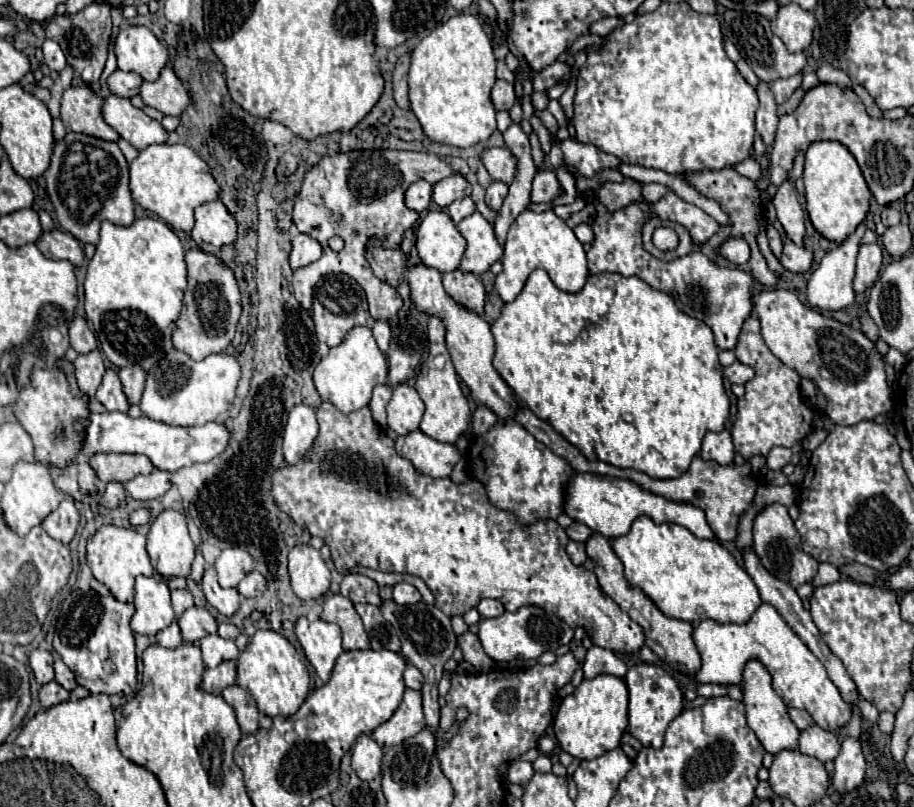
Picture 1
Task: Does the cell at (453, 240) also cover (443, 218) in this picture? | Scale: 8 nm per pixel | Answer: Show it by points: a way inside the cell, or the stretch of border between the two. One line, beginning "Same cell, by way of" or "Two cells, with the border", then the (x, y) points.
Same cell, by way of (449, 241)

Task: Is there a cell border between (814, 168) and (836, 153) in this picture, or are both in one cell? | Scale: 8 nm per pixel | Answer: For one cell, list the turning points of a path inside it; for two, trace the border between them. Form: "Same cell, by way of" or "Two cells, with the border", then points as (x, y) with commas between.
Same cell, by way of (826, 162)

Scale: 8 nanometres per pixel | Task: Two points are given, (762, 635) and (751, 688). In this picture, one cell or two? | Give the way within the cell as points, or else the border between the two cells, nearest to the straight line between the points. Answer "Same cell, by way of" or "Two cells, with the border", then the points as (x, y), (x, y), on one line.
Two cells, with the border (742, 688), (746, 664), (749, 664), (752, 660), (757, 660), (770, 673), (774, 692), (782, 698), (788, 707)

